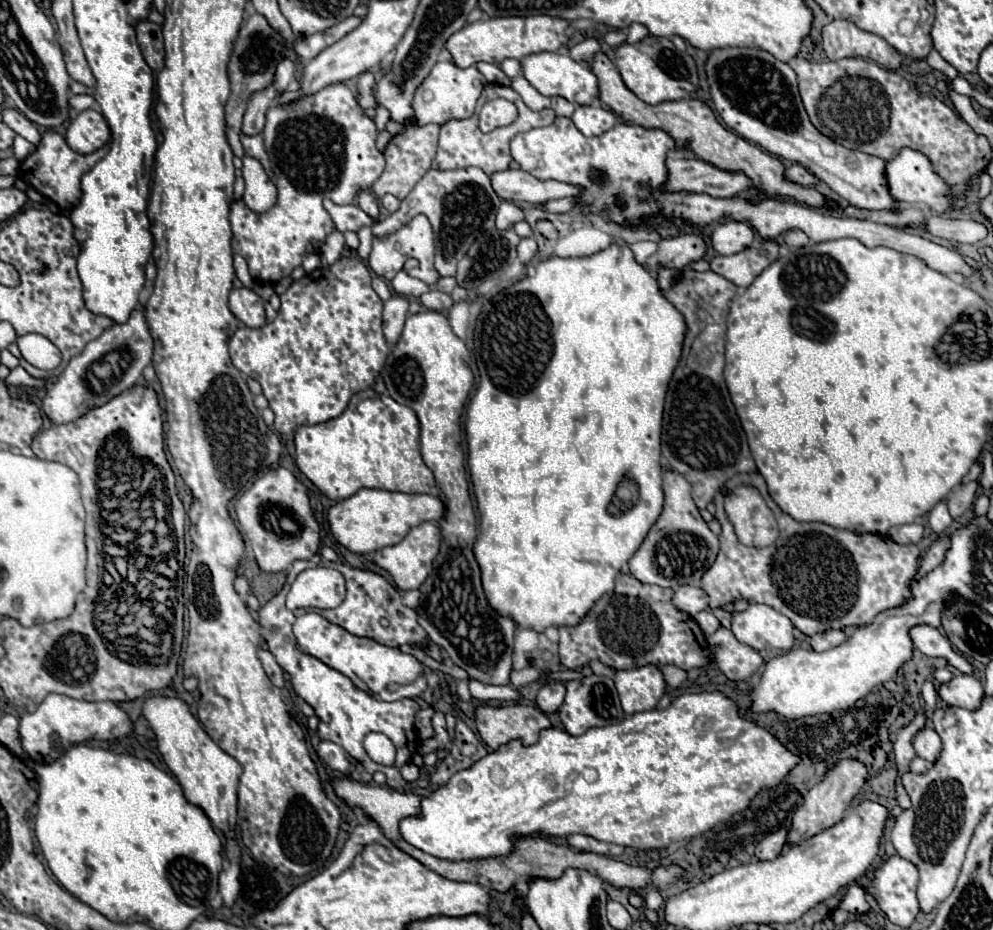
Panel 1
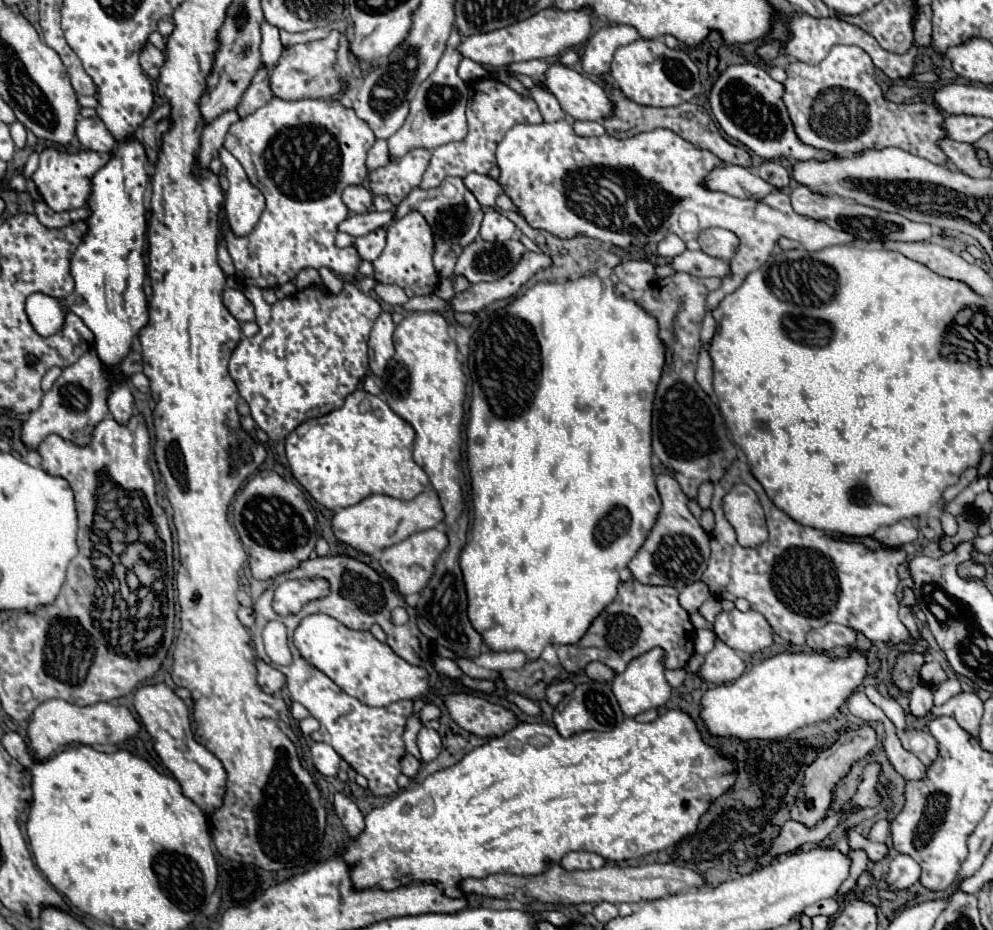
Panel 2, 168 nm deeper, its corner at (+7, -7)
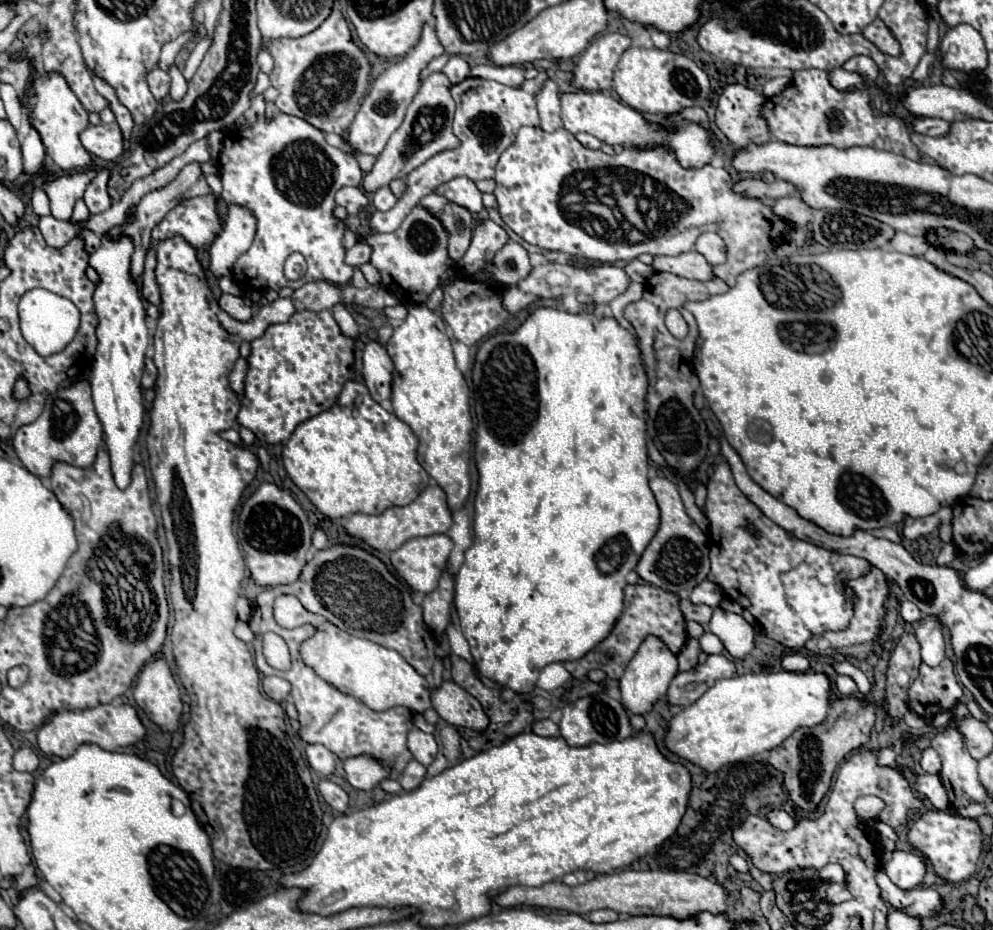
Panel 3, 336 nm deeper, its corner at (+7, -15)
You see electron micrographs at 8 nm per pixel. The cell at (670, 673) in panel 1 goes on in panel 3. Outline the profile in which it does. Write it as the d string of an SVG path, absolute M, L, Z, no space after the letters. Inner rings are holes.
M688 638L684 648L678 654L678 662L680 662L680 672L692 670L698 664L698 654L700 654L700 644L696 638Z

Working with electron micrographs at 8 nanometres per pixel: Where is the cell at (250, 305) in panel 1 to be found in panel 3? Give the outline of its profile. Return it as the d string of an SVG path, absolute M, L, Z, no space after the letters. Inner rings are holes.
M222 294L220 300L218 300L218 304L220 304L220 308L222 308L224 312L228 312L228 314L230 314L232 318L236 318L236 320L246 322L246 320L252 318L252 308L250 308L250 304L246 304L246 300L240 298L240 296Z

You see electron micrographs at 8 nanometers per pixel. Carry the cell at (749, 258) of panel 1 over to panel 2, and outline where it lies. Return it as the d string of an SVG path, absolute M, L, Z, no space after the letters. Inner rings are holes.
M686 250L680 256L674 256L672 266L676 272L688 272L692 276L704 276L704 278L726 278L730 276L730 264L720 258L712 258L704 252L692 252Z

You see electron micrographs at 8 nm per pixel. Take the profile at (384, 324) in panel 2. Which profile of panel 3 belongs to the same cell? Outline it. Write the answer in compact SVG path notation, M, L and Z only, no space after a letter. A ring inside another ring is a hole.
M376 340L368 342L362 356L362 376L364 384L368 386L372 398L380 404L382 400L388 400L392 394L392 360L386 354L384 346Z

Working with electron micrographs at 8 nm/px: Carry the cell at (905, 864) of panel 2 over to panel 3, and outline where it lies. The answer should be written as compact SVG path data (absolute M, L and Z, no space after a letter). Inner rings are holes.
M894 850L890 862L884 866L888 878L904 888L916 888L918 884L922 884L922 878L926 874L926 860L920 854L914 852L902 852L902 850Z

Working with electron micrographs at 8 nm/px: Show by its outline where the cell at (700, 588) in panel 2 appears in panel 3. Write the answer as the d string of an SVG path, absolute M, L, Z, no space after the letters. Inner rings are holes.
M710 580L700 582L700 584L690 592L690 602L694 602L694 604L706 604L706 606L716 608L722 600L724 600L722 588L720 588L718 584L710 582Z

